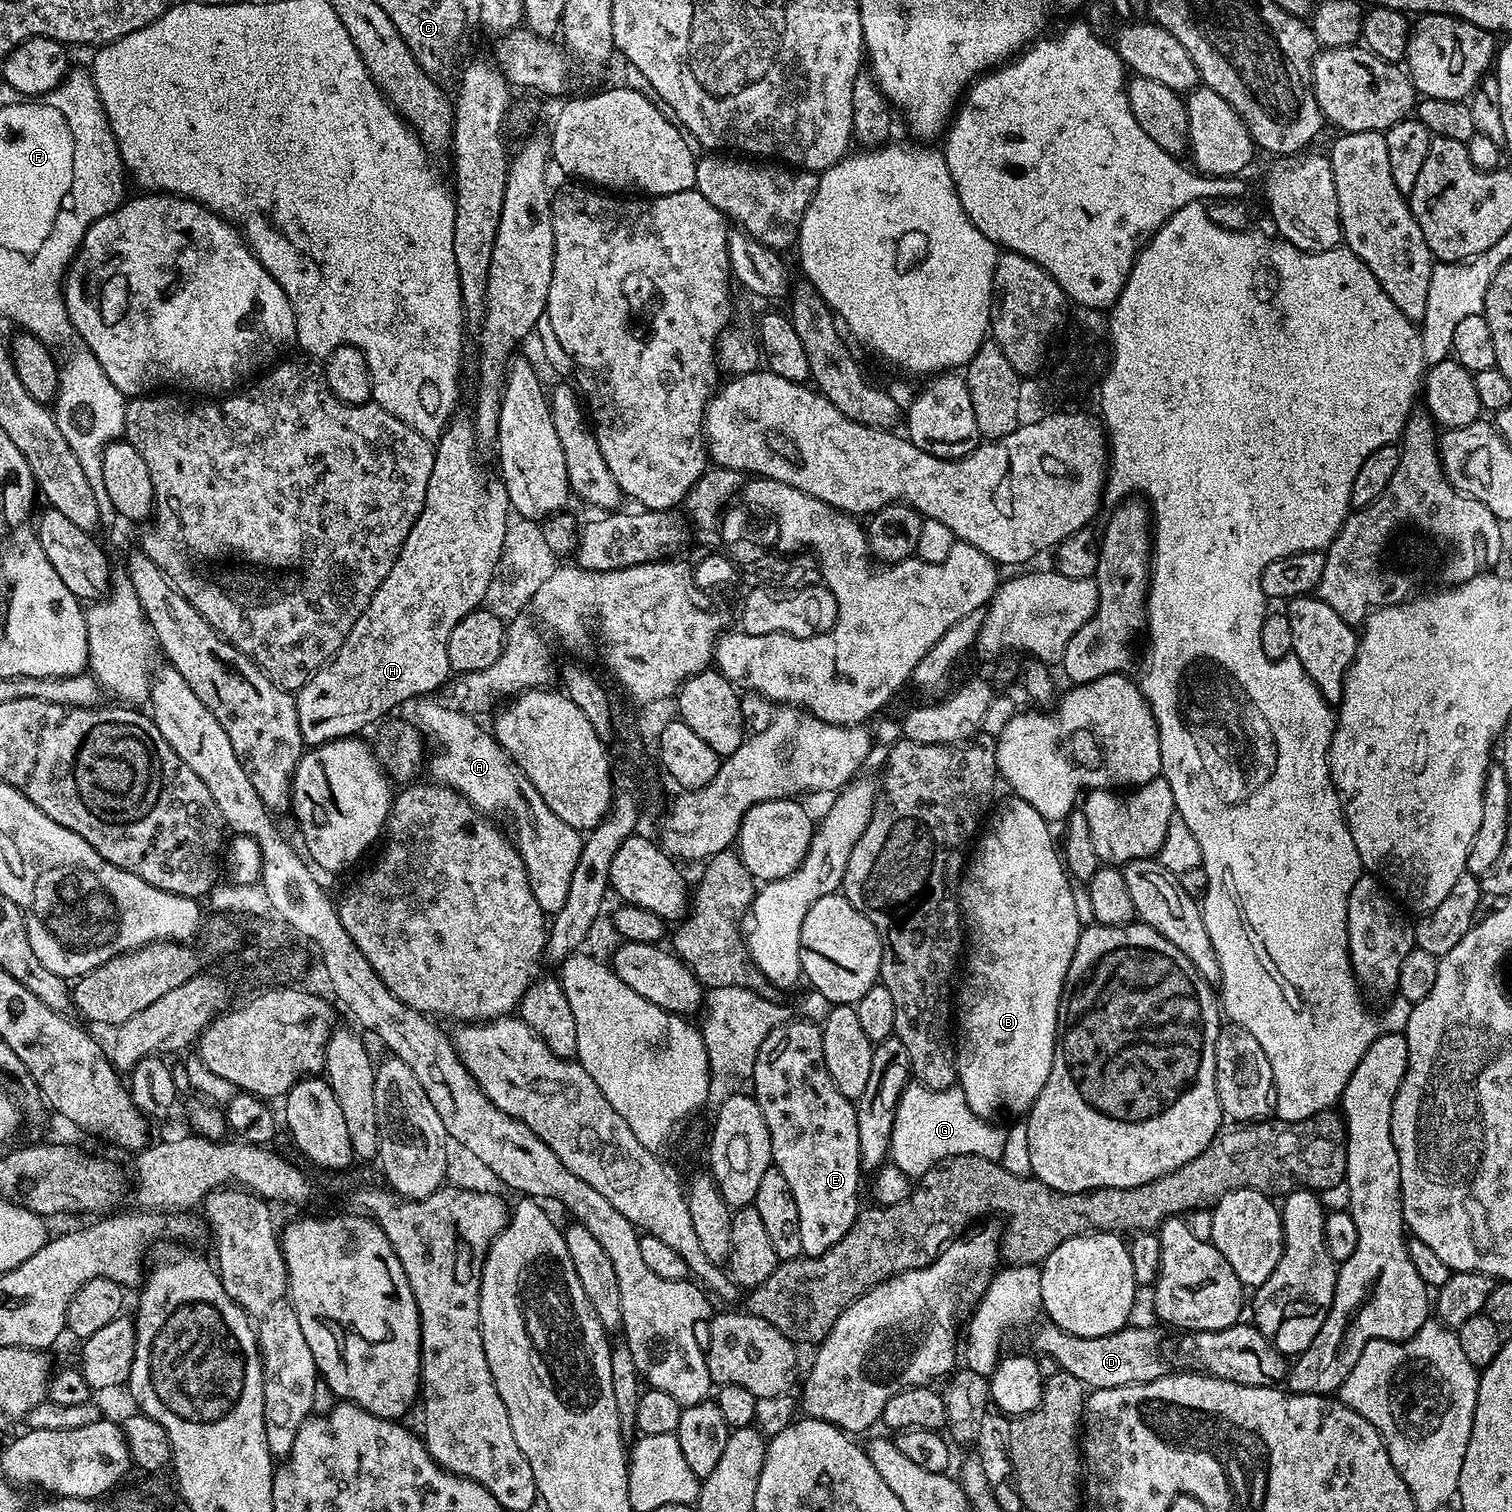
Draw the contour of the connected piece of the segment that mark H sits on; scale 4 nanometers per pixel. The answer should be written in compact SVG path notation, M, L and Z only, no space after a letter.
M453 419L435 441L436 457L434 470L430 470L430 486L426 486L426 502L414 526L410 526L410 534L406 534L390 574L386 574L358 622L350 626L350 634L346 634L340 649L295 693L298 726L305 745L355 737L375 720L383 721L383 716L399 704L436 694L448 676L453 675L448 653L450 634L454 634L454 626L466 614L485 603L487 587L500 567L510 511L503 480L488 480L483 466L476 461L476 448L478 437L471 419Z

